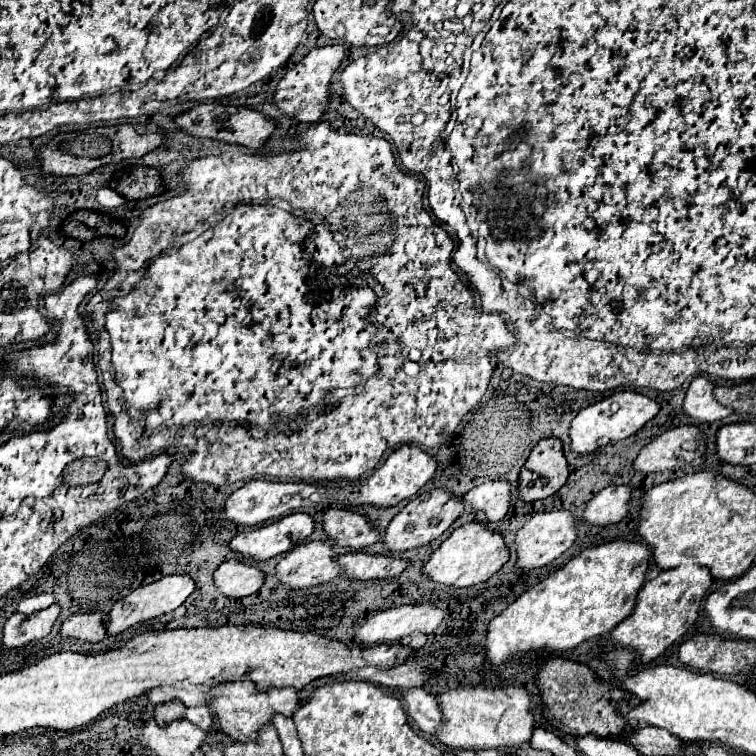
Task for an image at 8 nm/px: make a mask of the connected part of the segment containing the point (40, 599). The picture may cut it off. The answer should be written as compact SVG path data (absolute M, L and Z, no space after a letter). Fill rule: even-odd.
M53 593L33 595L33 597L23 599L23 601L17 605L17 611L19 611L19 613L25 613L25 615L31 615L31 613L35 613L35 611L47 609L47 607L53 605L53 603L55 603L55 595L53 595Z

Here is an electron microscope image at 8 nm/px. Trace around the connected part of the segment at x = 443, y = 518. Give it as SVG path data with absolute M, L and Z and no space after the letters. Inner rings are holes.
M433 489L433 491L421 493L417 499L409 501L399 515L393 517L393 521L389 523L389 527L385 531L385 545L393 553L401 553L401 551L407 551L407 549L427 545L427 543L435 541L441 533L445 533L451 527L451 523L463 513L463 509L465 507L459 501L459 497L455 497L447 489Z

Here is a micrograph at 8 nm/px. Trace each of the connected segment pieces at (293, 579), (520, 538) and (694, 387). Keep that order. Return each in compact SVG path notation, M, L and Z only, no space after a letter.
M305 541L287 553L277 565L277 579L291 589L305 589L339 575L335 551L325 541Z
M551 511L551 513L537 513L533 515L527 525L517 533L517 567L519 569L537 569L545 567L547 563L555 561L563 555L577 539L577 525L575 515L571 511Z
M693 377L691 387L687 389L683 411L697 423L713 423L733 413L733 409L717 403L713 389L715 389L715 383L711 383L705 377Z

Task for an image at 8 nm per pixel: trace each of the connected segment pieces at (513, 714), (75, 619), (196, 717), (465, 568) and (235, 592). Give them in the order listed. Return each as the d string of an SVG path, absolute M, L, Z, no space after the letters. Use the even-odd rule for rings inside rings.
M463 687L443 691L435 699L439 711L443 713L441 727L437 729L435 739L451 749L515 749L527 743L535 729L531 697L527 689L521 687Z
M97 611L97 613L75 613L63 621L61 635L83 639L89 643L97 643L107 635L105 623L107 623L107 613L101 613L101 611Z
M189 707L185 711L183 719L187 719L189 723L197 725L203 731L209 731L211 725L213 725L213 717L211 717L211 711L207 707Z
M473 521L455 529L451 537L441 543L441 547L431 555L431 561L425 563L423 573L427 573L435 583L441 583L441 585L469 587L469 585L487 581L507 561L509 561L509 549L505 547L503 537L497 531L491 531L485 525Z
M229 559L221 563L221 567L215 571L215 585L217 589L233 599L241 599L247 595L253 595L257 589L261 589L265 581L265 573L253 565L247 565L239 559Z

